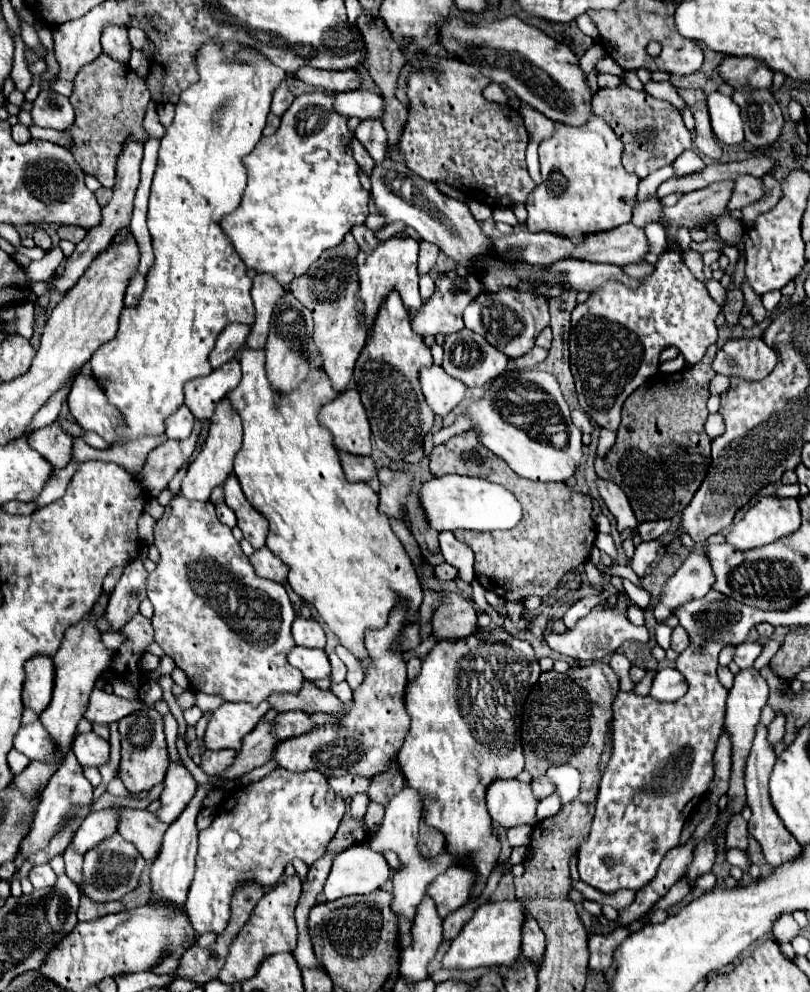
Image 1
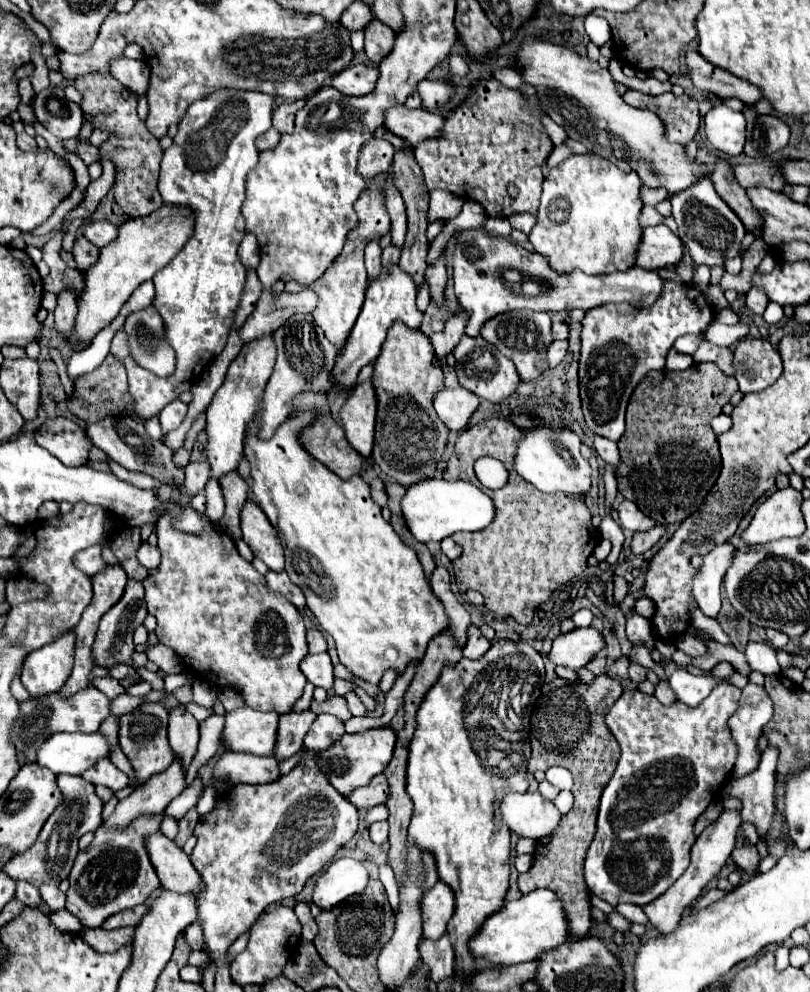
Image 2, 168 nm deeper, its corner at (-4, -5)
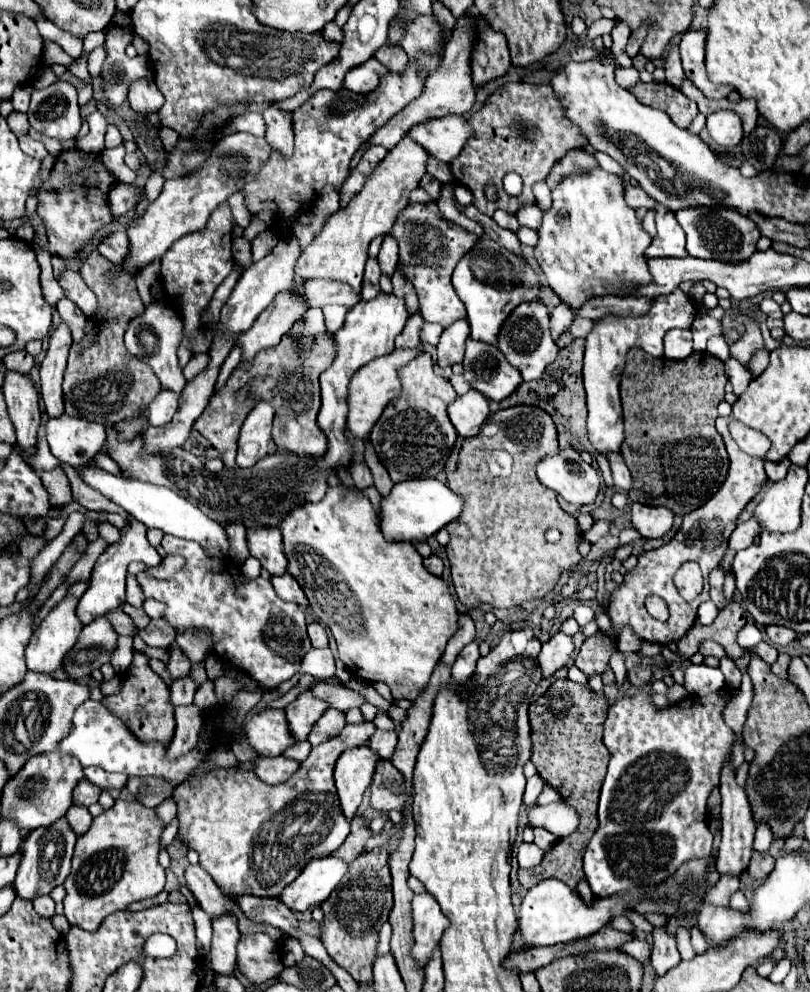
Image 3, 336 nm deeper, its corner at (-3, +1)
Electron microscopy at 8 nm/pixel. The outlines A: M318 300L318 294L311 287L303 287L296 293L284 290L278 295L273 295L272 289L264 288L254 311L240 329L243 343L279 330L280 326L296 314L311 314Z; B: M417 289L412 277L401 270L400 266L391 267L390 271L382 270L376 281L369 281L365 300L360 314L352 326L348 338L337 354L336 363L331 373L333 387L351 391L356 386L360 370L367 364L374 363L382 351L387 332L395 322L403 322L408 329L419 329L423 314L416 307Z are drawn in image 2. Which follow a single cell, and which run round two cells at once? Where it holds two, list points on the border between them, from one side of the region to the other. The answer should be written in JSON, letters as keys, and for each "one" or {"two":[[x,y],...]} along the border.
{"A":"one","B":"one"}

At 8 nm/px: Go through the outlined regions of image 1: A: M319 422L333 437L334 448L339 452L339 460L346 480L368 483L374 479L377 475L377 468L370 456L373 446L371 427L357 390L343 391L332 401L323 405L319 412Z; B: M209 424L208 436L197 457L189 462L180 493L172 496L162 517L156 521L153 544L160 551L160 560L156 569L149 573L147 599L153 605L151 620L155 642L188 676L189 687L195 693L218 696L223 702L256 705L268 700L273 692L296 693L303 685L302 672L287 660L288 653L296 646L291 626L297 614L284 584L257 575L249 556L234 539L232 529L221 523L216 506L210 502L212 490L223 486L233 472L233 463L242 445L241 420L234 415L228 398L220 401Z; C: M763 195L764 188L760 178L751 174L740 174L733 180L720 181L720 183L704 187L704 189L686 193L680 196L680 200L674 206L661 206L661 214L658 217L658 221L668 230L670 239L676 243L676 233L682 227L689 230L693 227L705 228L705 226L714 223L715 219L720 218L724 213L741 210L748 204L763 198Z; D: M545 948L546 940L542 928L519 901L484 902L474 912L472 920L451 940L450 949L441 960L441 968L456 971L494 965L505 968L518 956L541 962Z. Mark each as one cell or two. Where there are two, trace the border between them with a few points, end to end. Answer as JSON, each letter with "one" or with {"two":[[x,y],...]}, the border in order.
{"A":{"two":[[339,452],[345,451],[353,455],[369,456]]},"B":{"two":[[179,494],[188,499],[209,501]]},"C":{"two":[[733,180],[726,204],[727,211]]},"D":{"two":[[527,912],[523,916],[520,928],[521,955]]}}

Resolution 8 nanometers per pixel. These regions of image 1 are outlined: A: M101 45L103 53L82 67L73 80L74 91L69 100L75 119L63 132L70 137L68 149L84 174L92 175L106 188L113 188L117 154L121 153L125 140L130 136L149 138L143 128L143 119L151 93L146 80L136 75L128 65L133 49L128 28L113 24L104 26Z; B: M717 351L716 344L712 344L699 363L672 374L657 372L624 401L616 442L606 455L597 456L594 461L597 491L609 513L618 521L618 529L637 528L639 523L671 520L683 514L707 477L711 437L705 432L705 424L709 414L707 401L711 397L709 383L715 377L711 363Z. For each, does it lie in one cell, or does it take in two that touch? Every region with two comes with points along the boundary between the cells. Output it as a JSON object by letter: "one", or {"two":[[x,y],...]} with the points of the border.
{"A":{"two":[[103,53],[105,52],[127,63]]},"B":{"two":[[597,476],[608,478],[619,487],[625,495],[638,523]]}}

